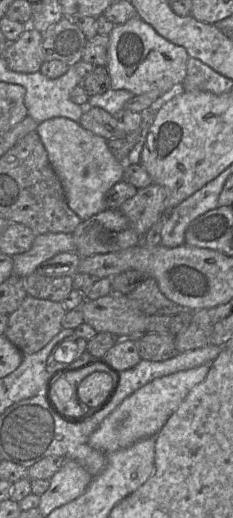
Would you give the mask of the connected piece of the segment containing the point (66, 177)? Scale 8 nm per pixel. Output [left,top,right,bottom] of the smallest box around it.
[36,117,125,221]

